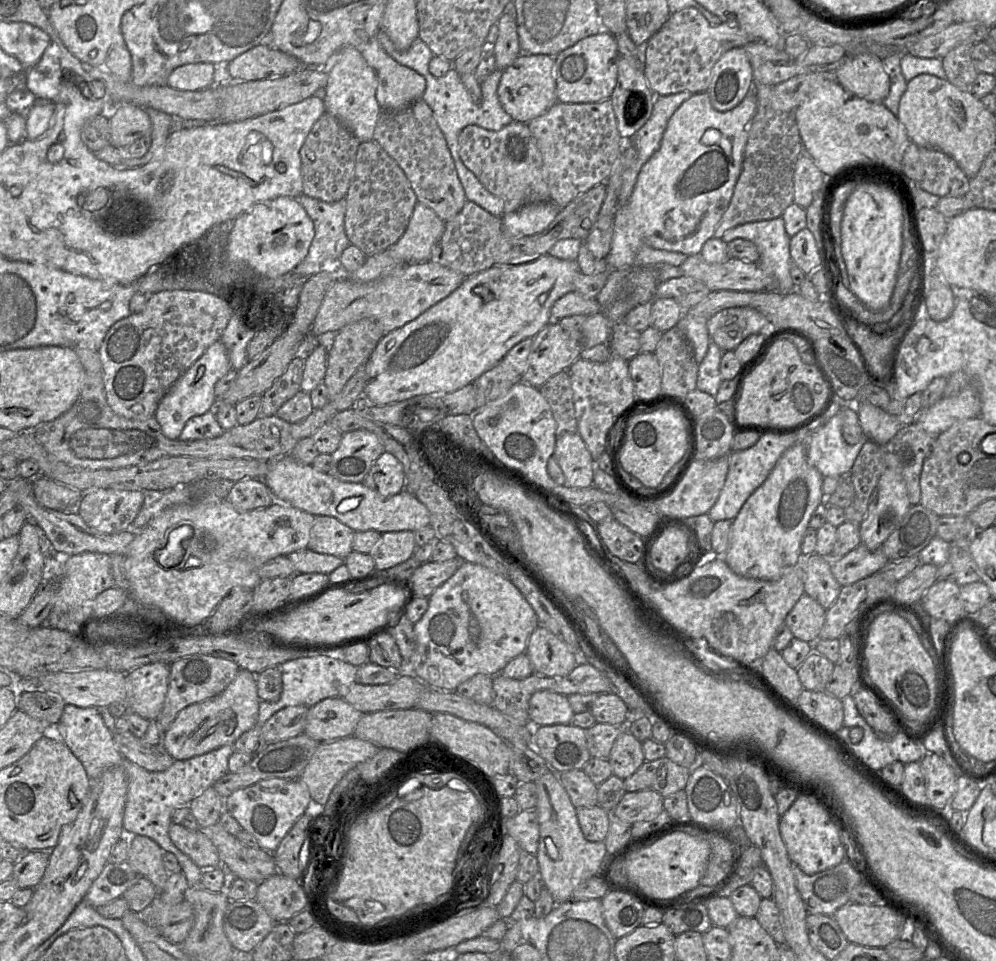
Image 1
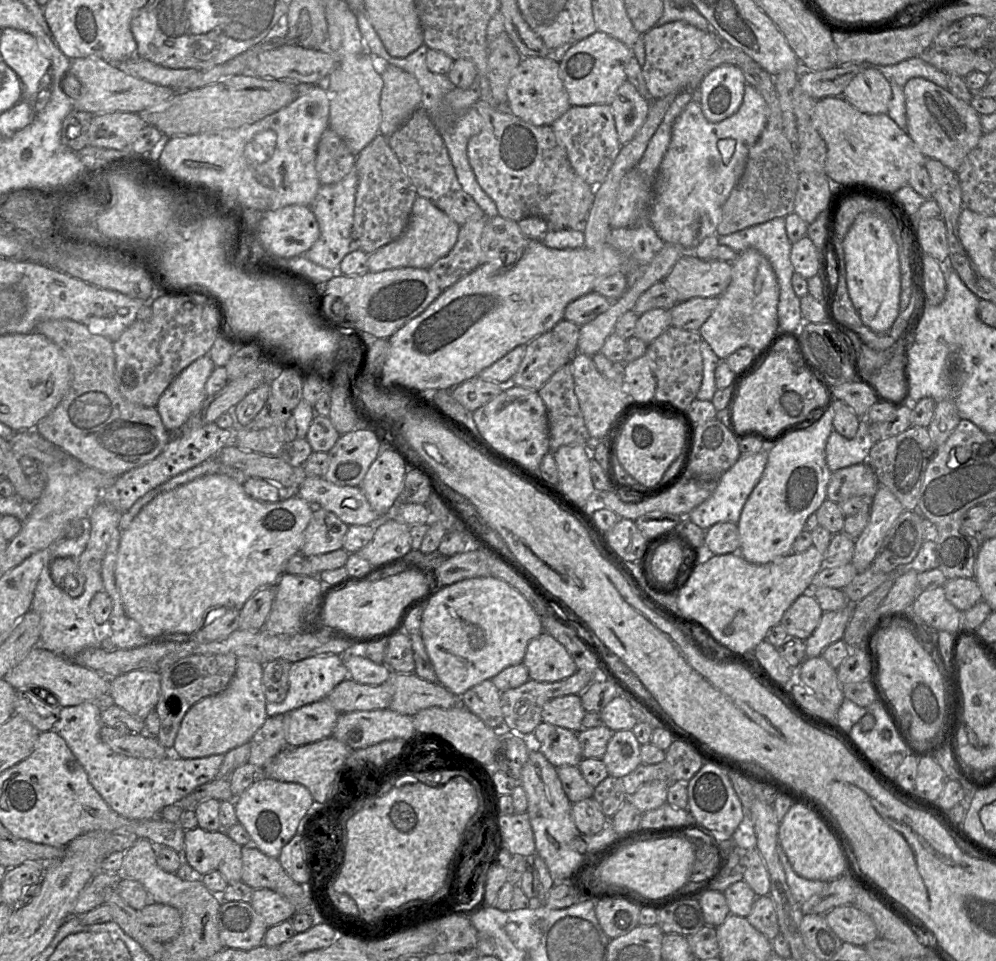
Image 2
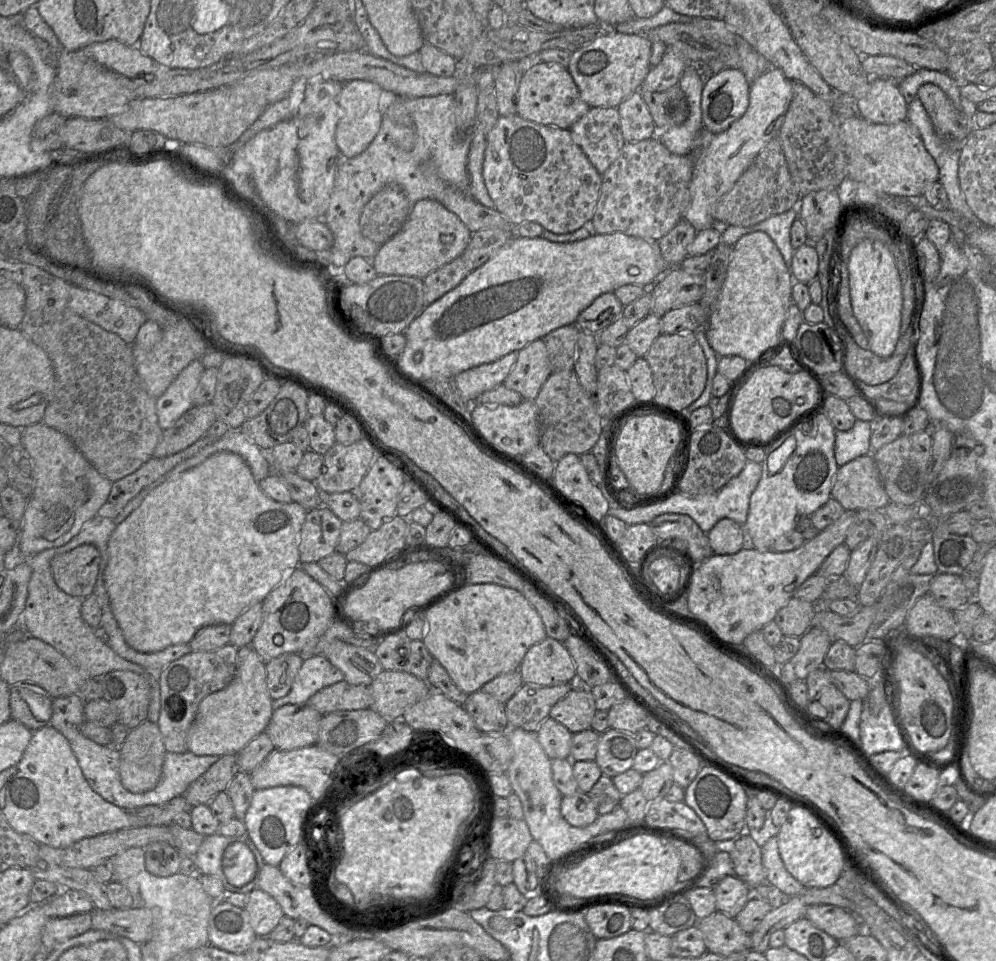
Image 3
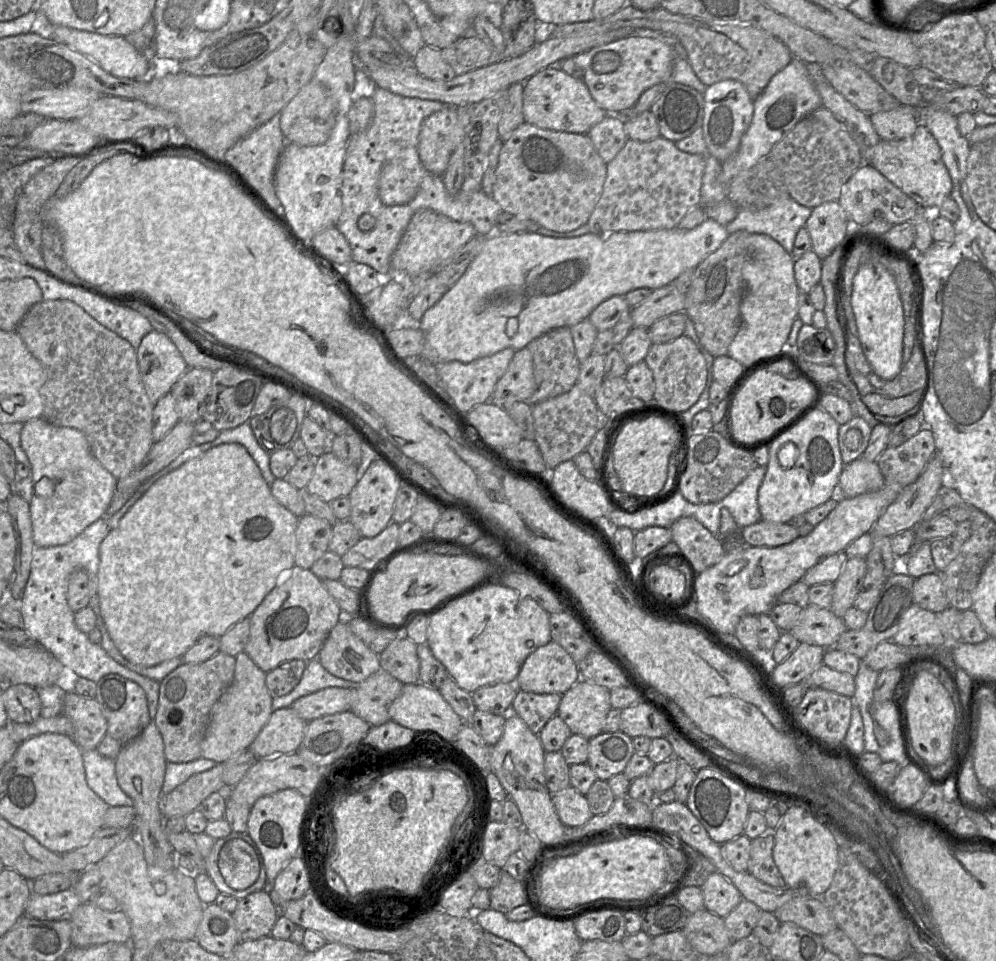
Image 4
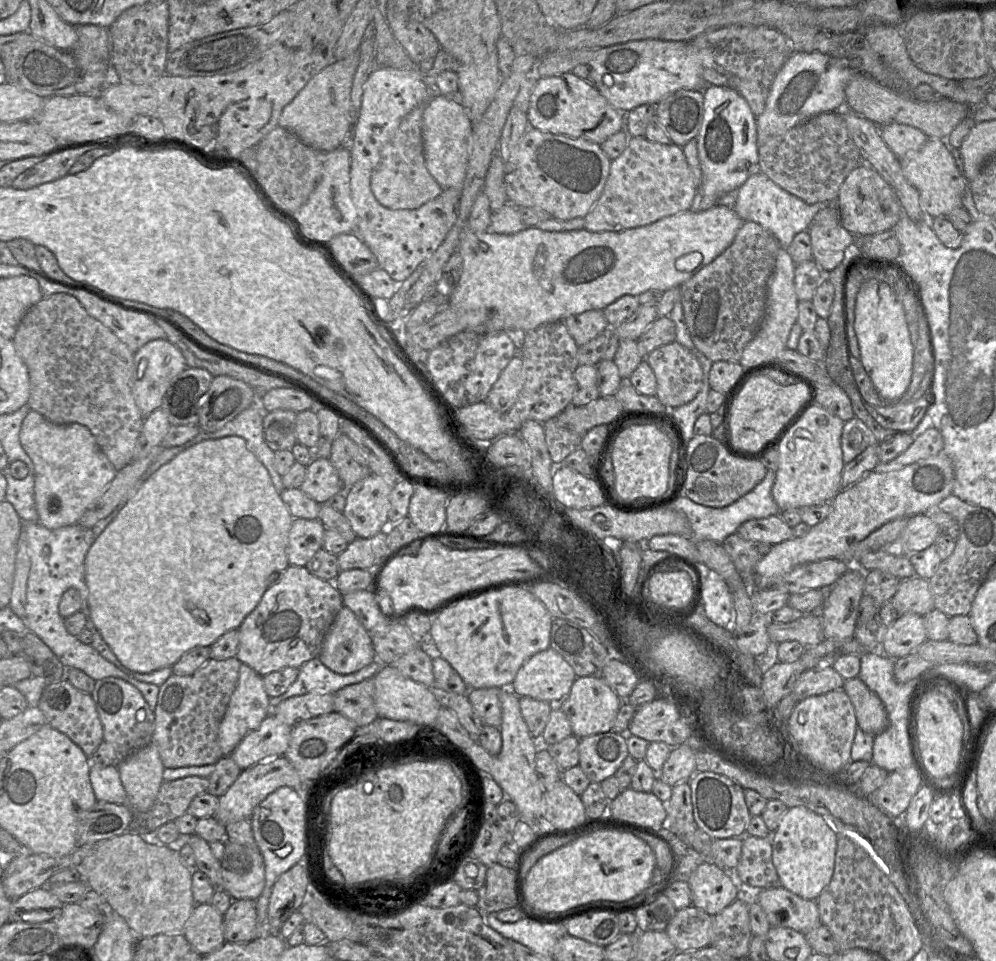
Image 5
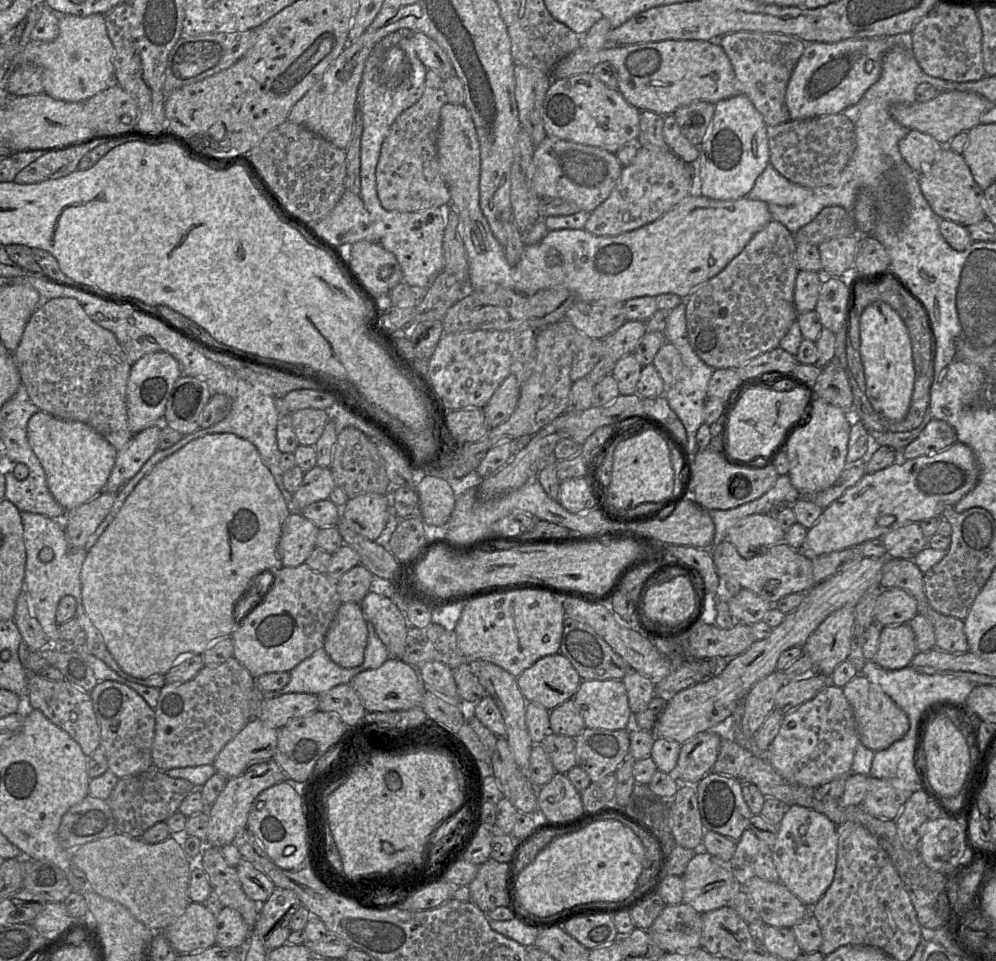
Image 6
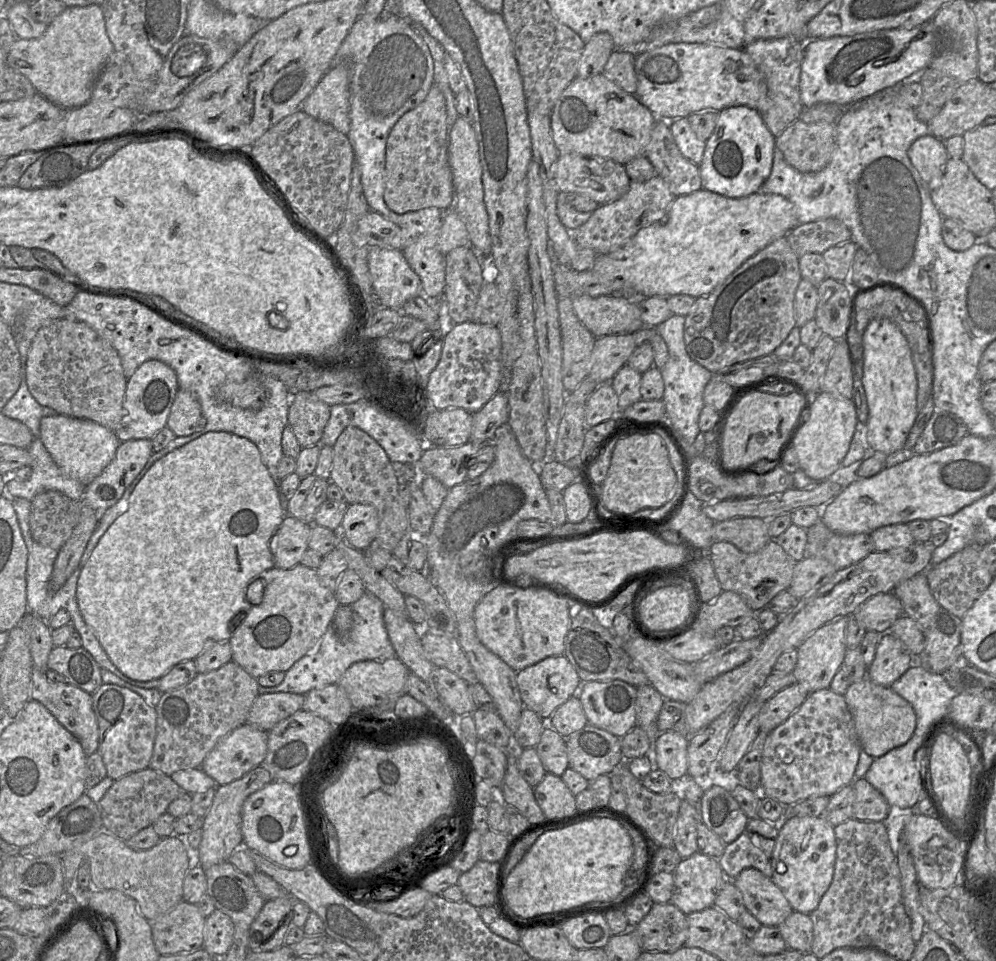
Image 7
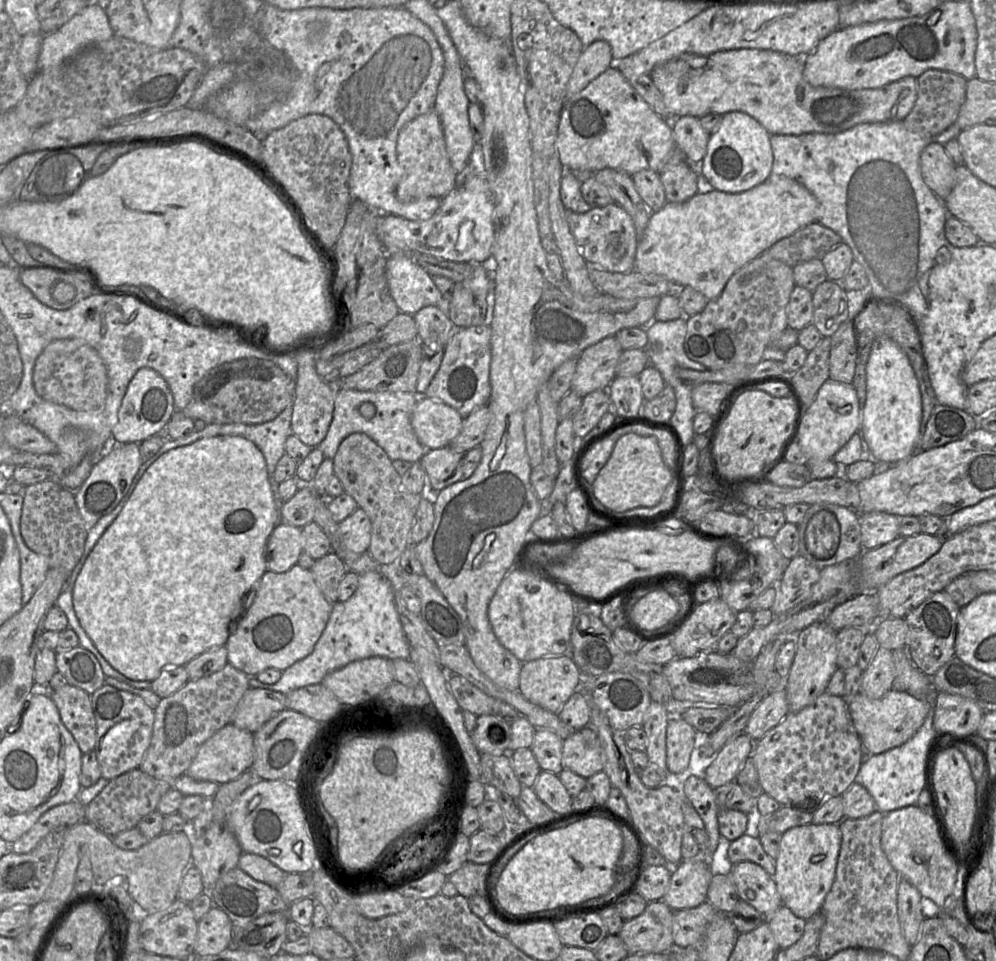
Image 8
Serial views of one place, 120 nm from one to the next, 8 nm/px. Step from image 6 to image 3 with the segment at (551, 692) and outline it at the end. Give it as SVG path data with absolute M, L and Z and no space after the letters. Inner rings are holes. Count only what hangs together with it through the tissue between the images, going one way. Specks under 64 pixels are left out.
M550 637L530 647L519 672L524 684L555 686L572 683L582 686L577 682L576 666L563 642Z

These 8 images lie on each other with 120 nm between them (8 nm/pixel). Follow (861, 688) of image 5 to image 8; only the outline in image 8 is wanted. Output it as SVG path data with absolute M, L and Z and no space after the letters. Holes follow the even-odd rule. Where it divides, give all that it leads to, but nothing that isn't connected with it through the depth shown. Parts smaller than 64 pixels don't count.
M890 690L882 697L872 699L858 693L848 703L853 725L866 753L881 754L906 743L922 726L931 705L907 692Z

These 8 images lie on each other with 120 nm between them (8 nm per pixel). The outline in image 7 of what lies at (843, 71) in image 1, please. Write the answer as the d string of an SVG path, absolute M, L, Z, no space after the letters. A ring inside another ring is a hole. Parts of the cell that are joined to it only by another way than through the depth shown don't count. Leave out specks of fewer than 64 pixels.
M933 135L922 136L915 140L908 150L908 156L922 180L927 184L939 182L950 158L944 141Z

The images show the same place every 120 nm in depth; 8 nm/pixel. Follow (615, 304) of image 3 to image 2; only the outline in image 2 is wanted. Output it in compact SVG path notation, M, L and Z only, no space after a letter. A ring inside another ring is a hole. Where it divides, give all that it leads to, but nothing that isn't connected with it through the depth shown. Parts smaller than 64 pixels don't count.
M592 291L570 302L564 311L564 319L582 326L607 311L611 300Z

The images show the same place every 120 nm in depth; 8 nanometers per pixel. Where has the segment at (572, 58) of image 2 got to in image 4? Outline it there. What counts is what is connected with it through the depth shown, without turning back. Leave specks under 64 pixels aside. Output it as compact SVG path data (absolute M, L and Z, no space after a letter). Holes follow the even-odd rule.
M629 36L575 55L573 61L583 71L582 80L597 104L609 114L625 115L648 88L671 81L674 47L652 38Z

